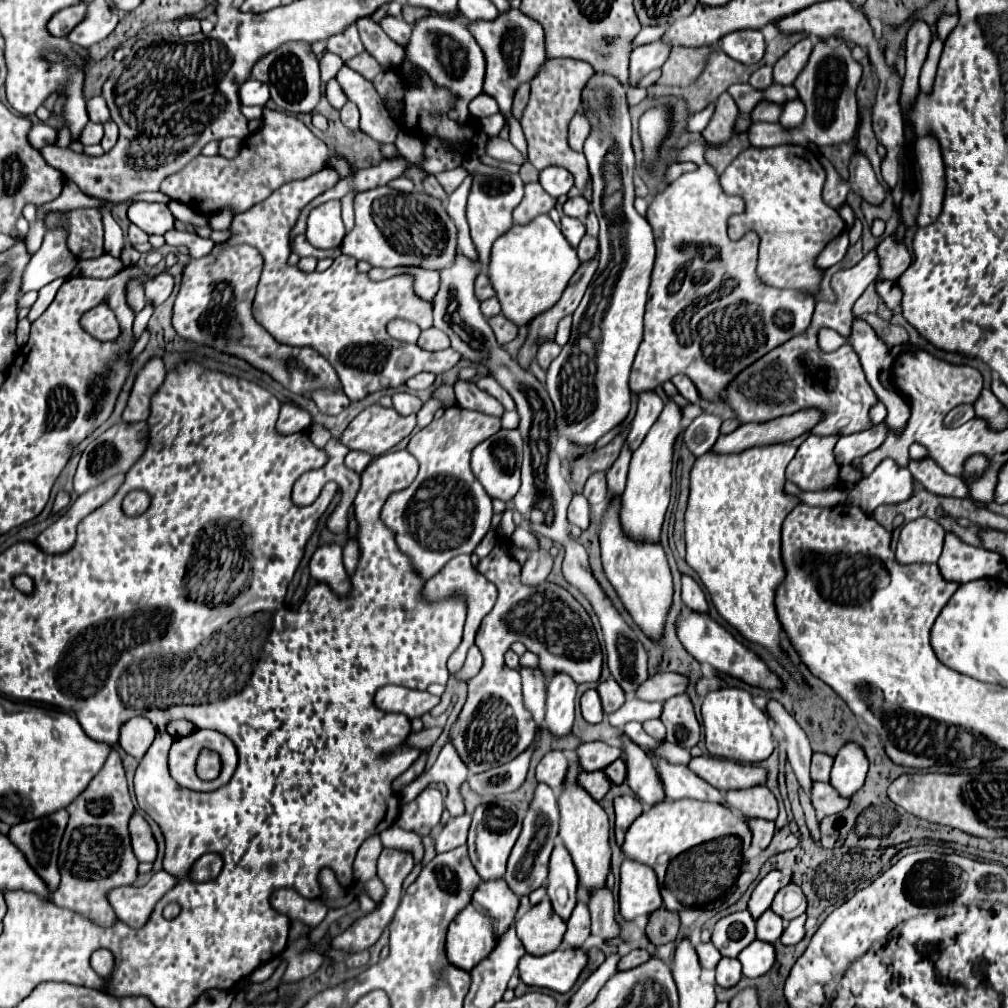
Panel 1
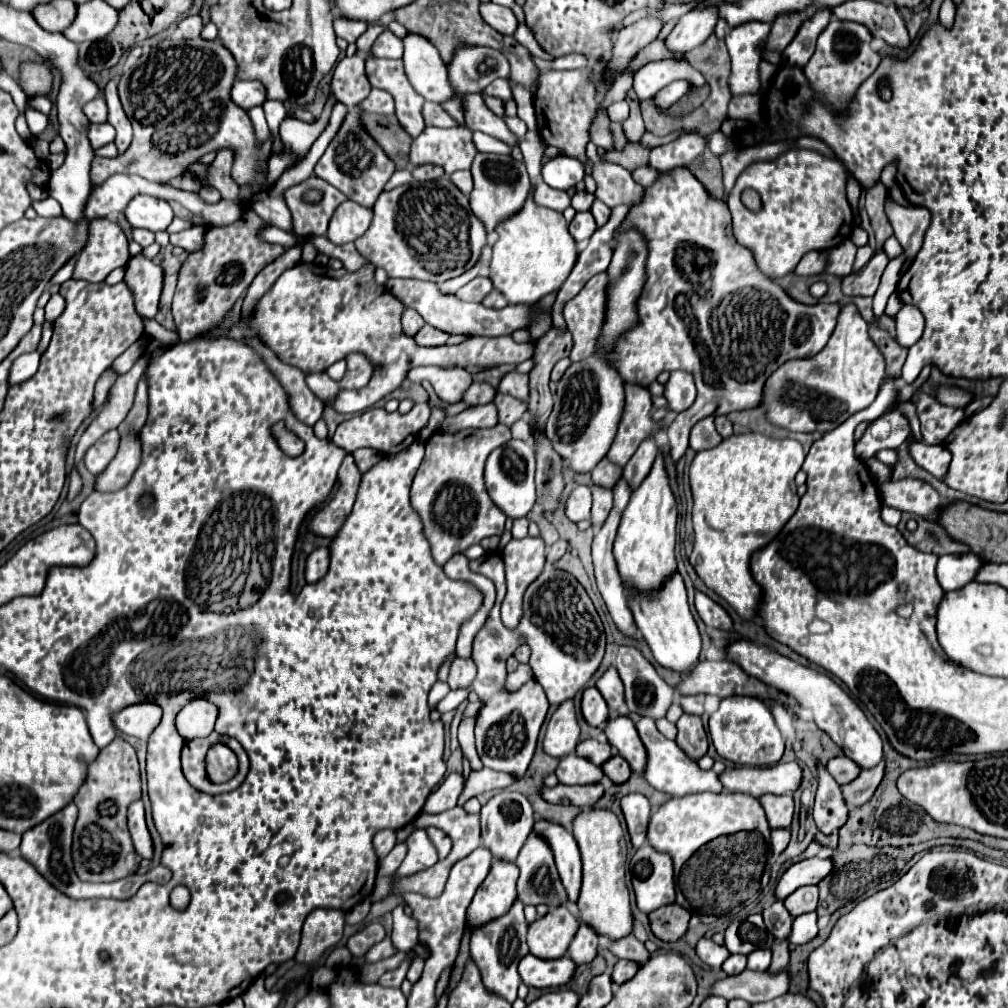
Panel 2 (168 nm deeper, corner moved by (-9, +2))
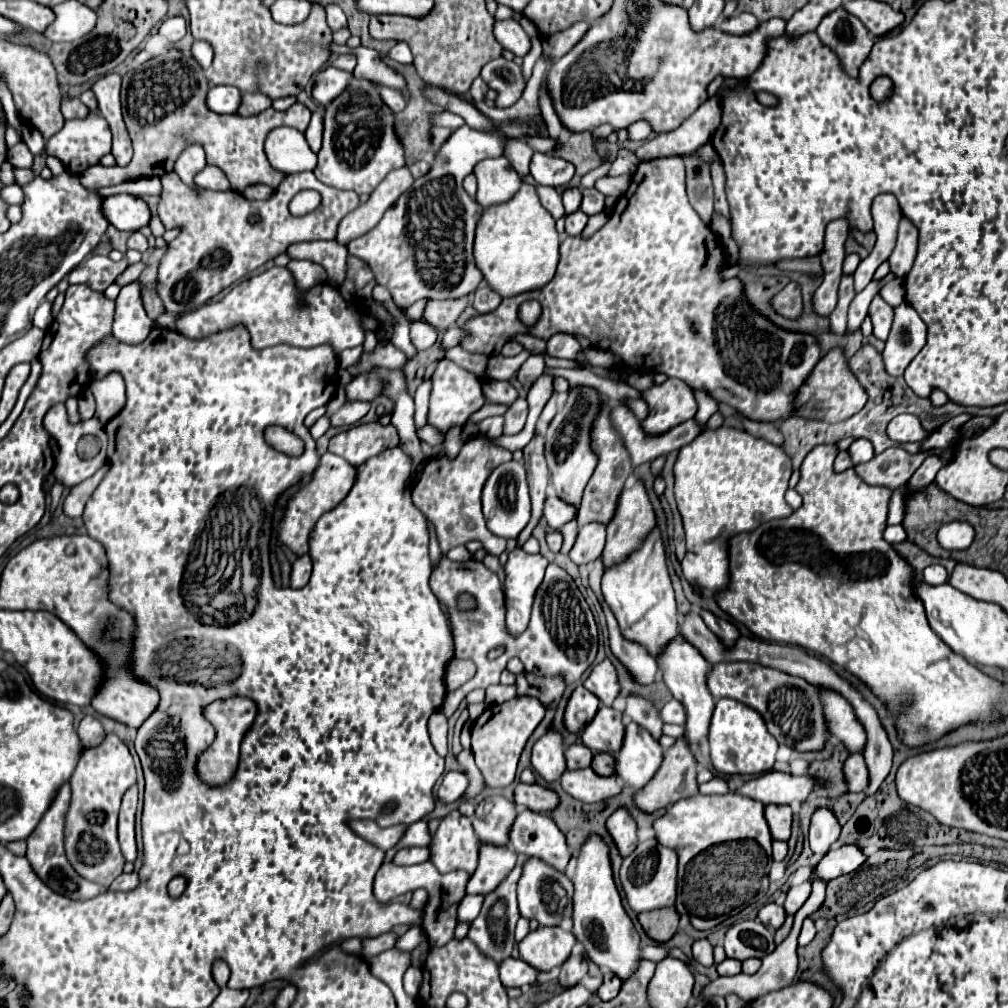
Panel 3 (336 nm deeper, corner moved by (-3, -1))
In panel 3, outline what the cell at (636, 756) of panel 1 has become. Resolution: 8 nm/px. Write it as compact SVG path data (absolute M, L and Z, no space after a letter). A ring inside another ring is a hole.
M600 708L596 716L578 732L580 742L590 748L592 754L598 752L618 752L622 746L624 736L624 724L622 724L622 712L614 708Z

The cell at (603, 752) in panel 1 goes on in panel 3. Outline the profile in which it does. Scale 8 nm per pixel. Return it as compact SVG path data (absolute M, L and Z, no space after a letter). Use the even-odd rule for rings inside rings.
M572 744L564 750L564 758L566 758L568 770L578 770L578 768L588 768L594 754L582 744Z

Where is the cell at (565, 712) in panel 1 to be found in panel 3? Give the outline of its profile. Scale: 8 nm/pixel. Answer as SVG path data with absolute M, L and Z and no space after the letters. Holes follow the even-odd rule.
M548 730L532 748L532 768L536 776L540 776L548 784L558 780L566 770L566 760L562 752L562 736L556 730Z

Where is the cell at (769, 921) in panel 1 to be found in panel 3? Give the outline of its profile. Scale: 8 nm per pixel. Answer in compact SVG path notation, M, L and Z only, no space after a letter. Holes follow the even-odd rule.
M766 904L766 906L760 910L758 918L760 918L760 922L762 922L766 928L778 930L778 928L784 924L786 912L784 912L784 908L778 906L778 904Z

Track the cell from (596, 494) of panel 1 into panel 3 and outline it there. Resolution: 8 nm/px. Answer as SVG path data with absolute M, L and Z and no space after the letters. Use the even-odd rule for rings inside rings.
M586 524L578 532L578 540L570 550L570 558L574 564L590 564L598 560L606 542L606 526L600 524Z

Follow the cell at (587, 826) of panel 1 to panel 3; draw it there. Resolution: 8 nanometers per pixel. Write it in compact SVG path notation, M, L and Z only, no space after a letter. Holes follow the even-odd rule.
M592 836L582 844L578 854L578 866L574 874L574 936L584 946L586 956L604 972L612 972L622 982L628 980L642 960L640 936L622 908L620 894L612 878L612 866L608 858L608 846L598 836Z

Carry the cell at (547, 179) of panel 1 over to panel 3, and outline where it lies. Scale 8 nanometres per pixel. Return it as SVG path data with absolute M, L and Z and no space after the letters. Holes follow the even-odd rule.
M536 152L530 162L530 174L542 186L562 186L574 176L574 166L562 158Z

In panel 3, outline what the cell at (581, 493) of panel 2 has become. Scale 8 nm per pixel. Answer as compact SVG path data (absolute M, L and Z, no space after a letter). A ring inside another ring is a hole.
M548 496L546 504L544 504L544 518L548 522L550 528L558 530L562 524L566 524L566 520L572 520L574 516L574 508L566 506L562 500L558 500L556 496Z

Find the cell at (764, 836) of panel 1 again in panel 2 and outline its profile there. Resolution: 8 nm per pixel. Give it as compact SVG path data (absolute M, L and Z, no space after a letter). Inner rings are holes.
M772 829L770 837L772 837L772 853L780 855L790 841L790 831L788 829Z

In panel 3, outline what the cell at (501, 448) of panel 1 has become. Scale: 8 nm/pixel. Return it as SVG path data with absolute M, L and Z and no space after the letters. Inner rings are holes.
M510 460L490 474L482 490L482 508L486 516L486 526L492 534L508 540L516 538L524 530L530 520L530 494L526 488L526 472L522 468L522 462Z

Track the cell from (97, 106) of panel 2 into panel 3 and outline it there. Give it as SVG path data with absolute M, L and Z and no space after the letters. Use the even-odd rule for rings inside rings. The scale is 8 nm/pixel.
M62 98L60 112L66 120L72 120L72 118L86 118L90 110L80 102L80 98Z

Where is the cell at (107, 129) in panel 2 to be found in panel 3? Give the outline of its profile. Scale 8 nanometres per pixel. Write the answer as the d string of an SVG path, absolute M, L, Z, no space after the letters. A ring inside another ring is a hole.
M90 112L86 118L66 120L64 128L46 140L46 154L58 158L72 176L82 176L82 172L88 170L90 166L100 164L100 158L104 154L110 154L110 146L112 136L106 120L98 112Z

